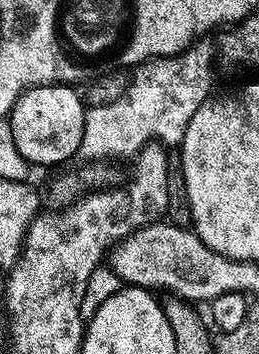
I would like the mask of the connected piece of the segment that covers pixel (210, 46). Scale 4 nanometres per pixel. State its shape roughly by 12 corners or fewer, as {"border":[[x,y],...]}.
{"border":[[216,41],[130,73],[84,111],[78,155],[113,162],[182,145],[212,95]]}

